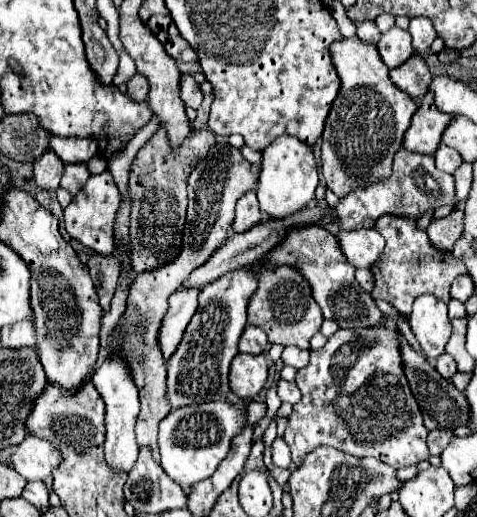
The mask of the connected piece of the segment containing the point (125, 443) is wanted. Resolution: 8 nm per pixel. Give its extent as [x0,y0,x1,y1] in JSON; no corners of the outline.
[93,355,139,473]

